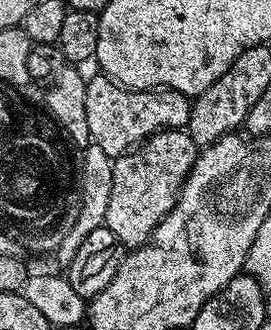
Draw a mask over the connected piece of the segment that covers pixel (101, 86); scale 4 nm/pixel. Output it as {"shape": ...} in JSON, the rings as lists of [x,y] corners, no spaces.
{"shape":[[[97,75],[86,82],[84,108],[88,115],[91,142],[104,150],[104,155],[121,157],[136,145],[162,129],[186,129],[190,118],[191,98],[175,89],[159,88],[157,91],[125,89],[110,77]]]}

